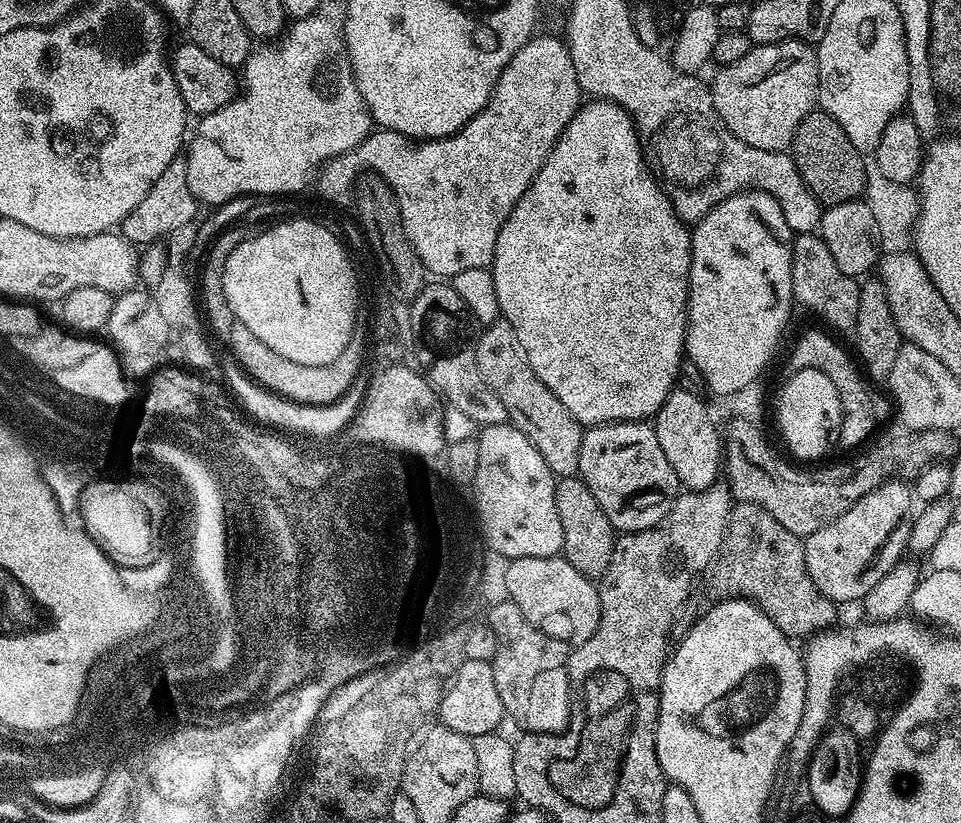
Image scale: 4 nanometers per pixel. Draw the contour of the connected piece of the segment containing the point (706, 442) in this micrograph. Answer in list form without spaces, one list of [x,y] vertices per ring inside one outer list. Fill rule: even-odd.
[[[677,386],[654,417],[658,446],[662,446],[666,462],[674,466],[674,474],[689,492],[706,491],[711,484],[717,483],[722,472],[722,432],[712,425],[708,408],[700,399],[699,395]]]

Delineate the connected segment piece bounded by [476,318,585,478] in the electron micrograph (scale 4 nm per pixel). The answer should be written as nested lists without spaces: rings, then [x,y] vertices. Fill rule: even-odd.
[[[503,318],[487,325],[479,333],[476,341],[476,357],[478,358],[478,374],[498,394],[502,406],[506,406],[506,414],[515,428],[522,430],[530,442],[542,454],[546,466],[550,466],[552,475],[574,476],[580,470],[580,447],[585,429],[576,421],[574,414],[558,402],[558,398],[534,374],[530,362],[526,358],[526,350],[522,350],[522,342],[518,342],[518,334],[514,326]]]

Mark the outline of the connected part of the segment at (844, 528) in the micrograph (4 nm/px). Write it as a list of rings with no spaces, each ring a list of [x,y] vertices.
[[[889,479],[854,502],[846,514],[822,526],[822,530],[814,530],[814,534],[803,537],[806,570],[810,570],[814,586],[818,586],[818,590],[837,605],[844,606],[851,600],[863,601],[864,596],[905,555],[912,529],[909,516],[913,511],[914,492],[909,485],[907,488],[896,479]]]

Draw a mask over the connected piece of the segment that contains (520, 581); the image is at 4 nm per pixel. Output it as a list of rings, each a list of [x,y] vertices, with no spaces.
[[[563,555],[542,558],[518,558],[507,561],[504,588],[507,599],[513,600],[538,630],[575,646],[586,642],[600,621],[600,590],[589,577],[582,575]]]

